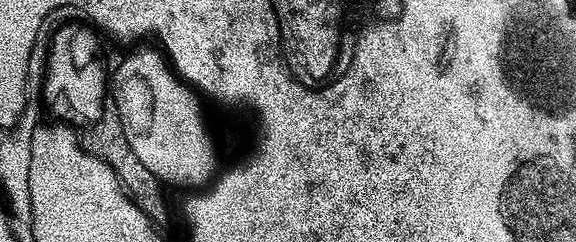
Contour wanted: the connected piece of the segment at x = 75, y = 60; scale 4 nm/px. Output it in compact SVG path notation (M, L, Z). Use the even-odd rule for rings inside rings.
M61 24L49 38L41 96L43 104L57 120L74 127L87 127L102 113L103 99L108 94L108 70L95 30L89 26Z

